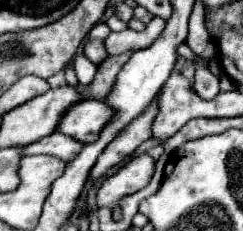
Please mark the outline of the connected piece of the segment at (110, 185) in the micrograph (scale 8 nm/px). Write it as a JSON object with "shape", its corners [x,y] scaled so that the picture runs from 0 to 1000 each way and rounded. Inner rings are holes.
{"shape":[[[584,667],[584,675],[519,701],[477,745],[461,745],[453,762],[428,771],[428,788],[403,823],[403,857],[395,857],[403,900],[420,900],[420,892],[477,900],[477,883],[502,848],[551,840],[576,814],[593,814],[617,788],[626,753],[634,753],[634,693],[609,667]]]}

